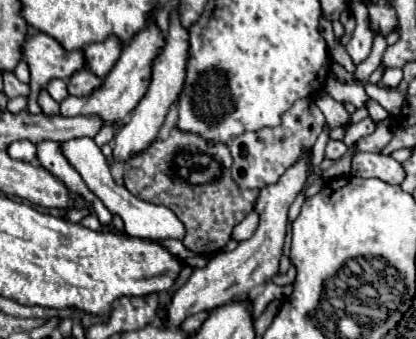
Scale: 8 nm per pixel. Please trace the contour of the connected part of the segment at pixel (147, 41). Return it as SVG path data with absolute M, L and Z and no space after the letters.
M149 18L147 20L147 28L143 32L139 32L131 40L131 44L123 46L119 60L115 62L113 70L103 78L103 84L97 86L89 96L81 96L81 98L67 96L61 102L61 114L63 116L99 116L103 126L101 126L101 130L97 132L97 136L93 140L99 146L111 142L113 136L115 136L117 122L121 124L123 120L127 120L127 116L131 114L131 110L145 96L147 86L149 86L149 78L151 78L151 62L159 54L161 48L163 48L163 34L157 30L153 18Z

